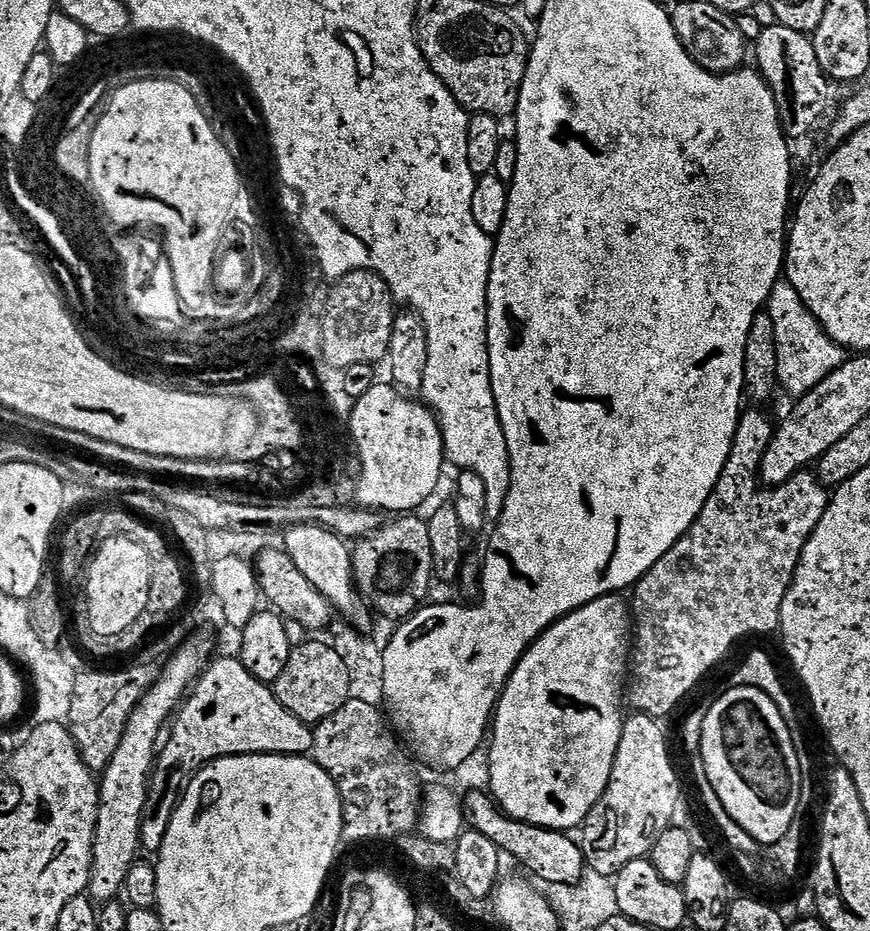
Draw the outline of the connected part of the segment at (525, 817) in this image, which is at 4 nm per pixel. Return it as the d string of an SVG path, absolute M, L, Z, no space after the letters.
M613 594L611 596L603 596L598 598L594 602L585 604L583 608L579 608L577 612L571 612L569 616L564 616L560 620L557 620L552 627L547 628L539 638L536 639L535 644L524 653L524 656L518 662L518 666L512 671L512 677L508 679L508 685L504 687L504 692L500 695L500 703L496 705L496 711L494 713L494 719L490 725L490 744L492 740L492 749L488 752L488 784L490 789L490 795L493 800L499 805L505 814L510 817L511 820L521 820L523 824L533 824L539 828L553 828L555 832L568 832L573 830L572 828L579 829L592 812L592 808L602 798L602 794L606 790L606 786L610 782L610 774L614 770L614 758L618 754L618 742L622 738L622 730L624 729L624 721L626 719L626 712L620 709L620 699L625 699L626 696L626 677L630 672L630 608L626 603L625 597L620 594Z

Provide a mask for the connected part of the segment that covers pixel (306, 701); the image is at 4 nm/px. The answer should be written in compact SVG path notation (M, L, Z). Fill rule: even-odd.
M307 640L302 646L293 648L286 670L272 686L283 708L290 710L309 726L315 726L332 717L348 703L352 696L354 679L347 659L337 654L329 643L313 640Z

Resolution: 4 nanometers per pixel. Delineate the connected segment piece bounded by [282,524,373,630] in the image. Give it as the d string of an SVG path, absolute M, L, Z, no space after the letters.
M314 524L289 527L283 536L282 548L288 552L294 566L329 600L335 611L354 629L366 630L364 628L370 627L373 613L356 586L356 578L352 572L352 552L347 548L349 545L334 533Z

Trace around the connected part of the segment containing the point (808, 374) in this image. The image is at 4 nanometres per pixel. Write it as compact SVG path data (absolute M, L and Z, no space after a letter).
M781 282L774 286L766 311L774 322L777 338L777 378L779 387L785 388L792 398L805 396L822 378L826 378L846 359L845 349L824 333L824 327L810 314L806 305L798 298L794 286Z

